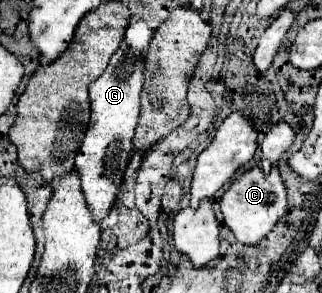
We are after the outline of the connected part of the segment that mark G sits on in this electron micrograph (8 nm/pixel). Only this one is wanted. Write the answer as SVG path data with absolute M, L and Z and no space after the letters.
M118 48L104 74L90 84L90 102L92 116L82 140L82 146L76 154L74 170L82 178L82 190L86 194L88 208L92 210L96 220L108 216L114 206L116 194L122 186L124 170L132 152L132 136L138 126L140 116L140 92L144 84L144 62L146 54L136 48Z

